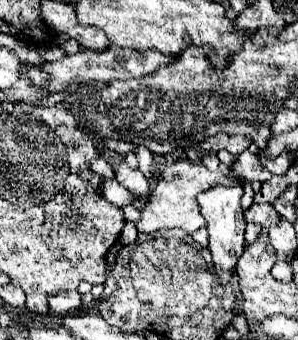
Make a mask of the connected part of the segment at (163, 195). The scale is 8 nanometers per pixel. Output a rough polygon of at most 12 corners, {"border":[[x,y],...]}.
{"border":[[199,163],[169,165],[149,195],[139,231],[205,227],[197,195],[233,185]]}

